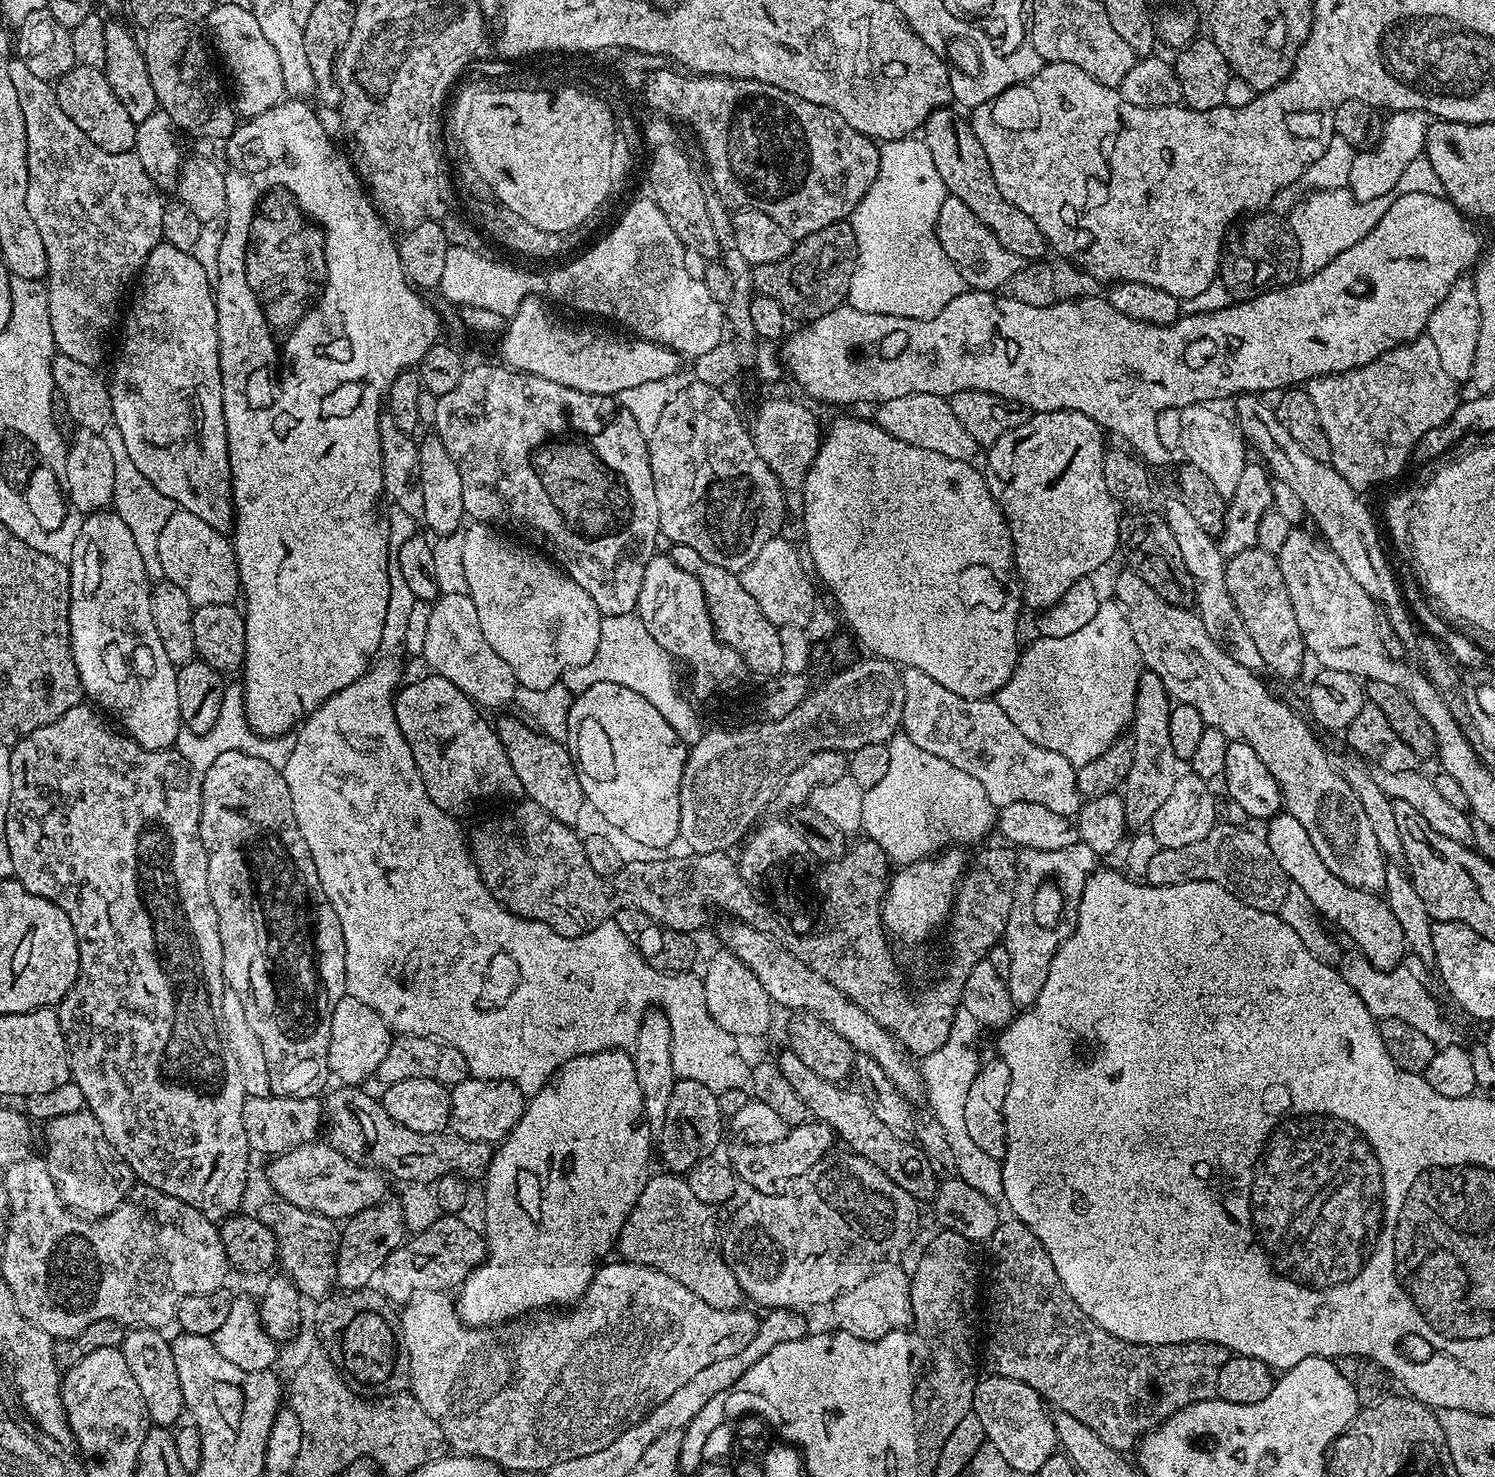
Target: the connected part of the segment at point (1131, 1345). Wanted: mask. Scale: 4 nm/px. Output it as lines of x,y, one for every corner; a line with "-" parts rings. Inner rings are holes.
1001,1219
1000,1225
992,1235
990,1247
992,1247
992,1281
988,1284
988,1301
985,1304
983,1301
982,1304
982,1332
984,1328
985,1334
988,1335
988,1341
985,1342
984,1348
982,1344
982,1360
983,1363
985,1360
992,1367
989,1369
994,1370
995,1375
1027,1383
1055,1411
1065,1412
1073,1418
1078,1418
1078,1422
1090,1426
1090,1430
1094,1430
1094,1434
1098,1434
1098,1438
1102,1438
1102,1442
1106,1442
1106,1446
1110,1446
1115,1452
1125,1454
1131,1453
1139,1445
1145,1432
1151,1432
1153,1428
1157,1428
1162,1421
1170,1418
1178,1410
1203,1400
1213,1399
1216,1396
1218,1373
1222,1370
1222,1366
1226,1366
1230,1355
1226,1346
1218,1346
1214,1342
1205,1340
1195,1340
1185,1344
1139,1344
1138,1342
1126,1342
1122,1338
1114,1338
1114,1334
1102,1330
1102,1326
1098,1326
1098,1322
1094,1322
1094,1318
1087,1316
1082,1310
1082,1306
1078,1306
1078,1302
1074,1302
1074,1298
1070,1298
1070,1294
1066,1294
1066,1286
1062,1286
1062,1282
1058,1278
1058,1270
1054,1270
1054,1262
1050,1262
1050,1254
1046,1254
1042,1242
1038,1242
1036,1235
1020,1220

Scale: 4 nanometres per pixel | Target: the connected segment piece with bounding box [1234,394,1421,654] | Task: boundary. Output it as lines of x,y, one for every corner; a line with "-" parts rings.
1256,394
1235,397
1234,419
1240,425
1240,433
1253,449
1256,447
1260,451
1259,459
1269,473
1276,480
1286,482
1286,486
1290,486
1290,490
1302,498
1307,515
1312,520
1314,518
1325,543
1353,575
1354,582
1381,606
1383,615
1385,612
1389,624
1387,627
1394,638
1401,640
1405,653
1419,653
1421,633
1412,617
1399,579
1396,580
1392,574
1376,520
1367,502
1360,497
1363,495
1357,488
1350,486
1350,482
1346,482
1346,478
1342,478
1342,474
1338,474
1329,461
1314,458
1314,454
1306,454
1306,450
1294,442
1286,426
1278,422
1275,407
1264,400
1267,399

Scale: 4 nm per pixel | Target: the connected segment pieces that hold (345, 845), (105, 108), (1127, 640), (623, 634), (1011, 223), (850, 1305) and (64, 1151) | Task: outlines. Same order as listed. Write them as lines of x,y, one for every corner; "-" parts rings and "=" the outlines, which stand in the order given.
392,508
387,513
390,530
390,546
388,547
388,573
390,574
390,602
386,602
386,622
382,622
382,638
378,641
376,659
371,668
363,672
346,690
338,690
322,706
318,707
299,725
296,732
297,742
291,751
283,773
286,786
290,786
290,802
294,802
294,818
298,818
298,830
302,830
302,838
306,838
306,846
310,846
310,854
314,858
314,866
318,870
318,882
330,902
334,906
334,914
338,914
338,922
342,922
342,938
346,938
346,986
347,995
358,998
358,1002
366,1002
370,1010
374,1010
388,1023
393,1033
405,1036
421,1036
431,1040
439,1040
442,1044
454,1046
454,1050
462,1050
466,1058
469,1073
478,1080
512,1080
525,1097
531,1098
549,1078
555,1074
570,1058
581,1056
587,1052
600,1052
603,1048
627,1049
636,1043
638,1026
644,1013
653,1006
659,1006
666,1014
672,1027
672,1065
677,1077
681,1080
697,1080
702,1082
711,1092
719,1094
731,1088
747,1089
752,1070
749,1061
744,1061
740,1053
737,1037
731,1036
714,1018
710,1018
710,1010
706,1010
706,990
703,979
695,971
673,972
665,974
654,970
640,956
640,951
618,930
615,919
602,922
592,932
582,934
578,938
566,938
550,926
537,920
524,920
515,916
509,908
498,903
486,890
482,878
478,874
476,864
470,855
466,836
460,833
457,817
451,812
443,812
428,797
426,786
422,782
422,774
414,762
414,754
398,726
396,717
396,693
402,687
404,676
404,647
408,644
408,623
416,612
418,601
410,585
405,582
402,570
398,567
398,550
406,538
418,535
418,522
405,514
403,510
=
77,64
62,79
55,81
54,87
62,114
66,114
66,118
70,118
70,122
74,122
74,126
94,142
94,146
110,154
131,153
135,149
137,125
130,114
126,114
126,106
118,102
118,94
110,90
110,82
101,69
=
1104,602
1101,603
1100,609
1094,618
1087,622
1082,630
1077,630
1074,634
1062,638
1040,636
1025,652
1023,649
1019,653
1016,669
1012,672
1012,676
1006,682
1006,686
1002,686
996,691
994,699
998,706
1002,706
1002,710
1006,710
1006,718
1010,718
1010,722
1014,722
1014,726
1018,726
1018,730
1022,730
1022,734
1026,734
1026,738
1030,738
1030,742
1034,742
1046,750
1054,750
1054,754
1062,754
1062,758
1066,758
1066,762
1079,766
1086,762
1094,762
1094,758
1098,758
1098,754
1106,754
1106,750
1111,748
1120,739
1125,729
1131,725
1135,706
1135,690
1138,686
1141,671
1140,651
1134,642
1134,634
1130,634
1130,626
1122,614
1120,605
1115,602
1109,602
1109,604
=
639,615
606,616
600,621
598,650
594,650
594,658
590,658
590,662
586,662
582,666
574,666
570,670
566,670
562,681
573,694
590,690
590,686
598,686
598,682
618,682
618,686
626,686
630,690
634,690
634,694
642,694
642,698
646,698
646,702
650,702
650,706
654,706
658,710
658,714
662,714
662,718
666,718
666,722
670,722
670,726
674,726
674,730
683,738
685,744
691,746
702,739
706,728
705,725
700,725
695,710
688,705
689,697
680,696
676,676
672,673
672,664
674,665
674,658
669,652
662,650
662,646
658,646
658,642
654,642
654,638
650,638
650,630
646,630
=
951,107
939,108
929,114
922,129
924,145
930,150
930,158
934,158
934,166
938,166
938,174
942,174
942,182
948,187
948,195
966,202
974,214
990,231
1006,250
1018,254
1026,262
1036,262
1043,252
1049,251
1048,241
1044,239
1042,230
1034,226
1034,218
1026,218
1022,210
1010,206
1006,198
998,190
994,182
994,174
990,170
990,162
982,150
982,142
974,134
971,123
964,120
=
880,1266
871,1272
854,1290
846,1290
832,1301
830,1311
836,1319
835,1327
846,1334
854,1334
854,1338
877,1340
891,1332
907,1329
912,1323
912,1282
907,1271
896,1268
900,1266
=
81,1110
72,1114
62,1114
61,1117
47,1121
46,1128
48,1128
46,1159
50,1178
54,1178
58,1194
72,1211
80,1213
85,1218
99,1218
108,1216
119,1204
129,1199
134,1188
132,1168
116,1153
114,1146
106,1138
98,1118
94,1118
92,1112

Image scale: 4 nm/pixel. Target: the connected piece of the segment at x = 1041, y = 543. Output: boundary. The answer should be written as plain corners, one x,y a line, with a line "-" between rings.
1058,410
1029,415
1022,426
1002,434
987,449
988,461
982,464
984,481
994,502
1004,511
1012,535
1014,571
1027,607
1029,604
1035,610
1043,610
1054,606
1074,582
1091,577
1115,552
1117,555
1122,512
1106,488
1104,439
1105,433
1086,414

